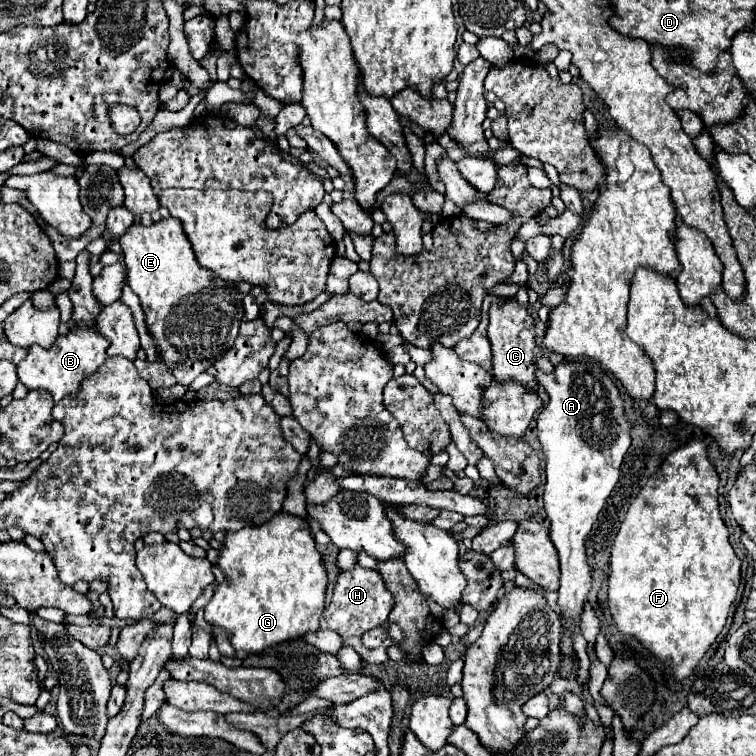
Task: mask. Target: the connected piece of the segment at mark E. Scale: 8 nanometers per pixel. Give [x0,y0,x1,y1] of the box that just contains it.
[120,218,244,384]

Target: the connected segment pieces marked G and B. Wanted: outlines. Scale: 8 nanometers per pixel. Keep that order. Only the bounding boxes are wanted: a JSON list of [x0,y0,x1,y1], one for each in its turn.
[[204,512,328,654],[18,330,108,402]]

